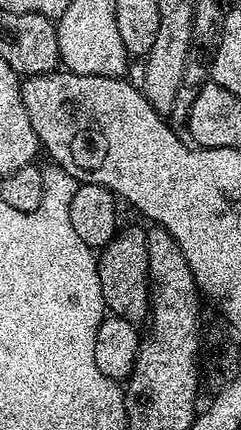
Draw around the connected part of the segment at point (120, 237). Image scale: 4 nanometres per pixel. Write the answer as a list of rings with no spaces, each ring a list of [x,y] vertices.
[[[140,226],[117,229],[114,237],[99,251],[98,276],[104,305],[115,317],[133,324],[150,314],[150,279],[148,276],[148,230]]]

